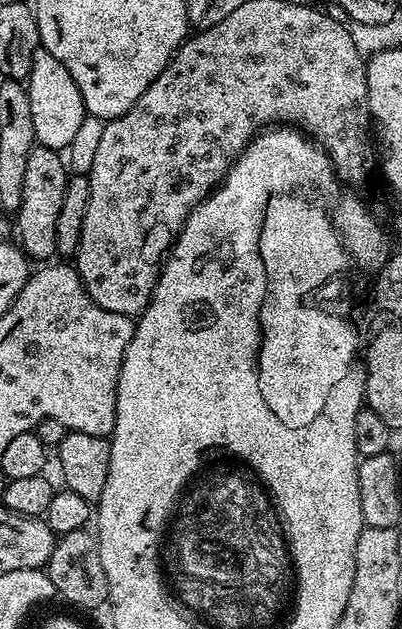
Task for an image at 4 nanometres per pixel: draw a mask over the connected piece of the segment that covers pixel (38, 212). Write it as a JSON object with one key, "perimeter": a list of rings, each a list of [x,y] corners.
{"perimeter":[[[37,144],[28,156],[24,172],[22,203],[16,211],[18,238],[24,253],[31,259],[50,260],[56,254],[56,216],[60,216],[60,204],[64,204],[64,188],[68,177],[68,166],[57,150]]]}

